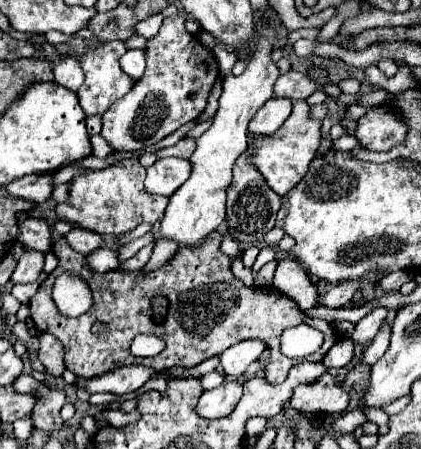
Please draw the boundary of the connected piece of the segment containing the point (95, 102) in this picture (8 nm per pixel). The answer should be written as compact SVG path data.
M108 42L98 48L88 48L80 56L80 68L84 70L84 84L80 86L80 90L76 94L78 94L78 102L80 102L82 110L86 112L86 116L104 114L114 100L118 100L126 92L130 92L134 82L120 70L120 64L118 64L118 60L124 52L126 52L126 48L122 42Z

